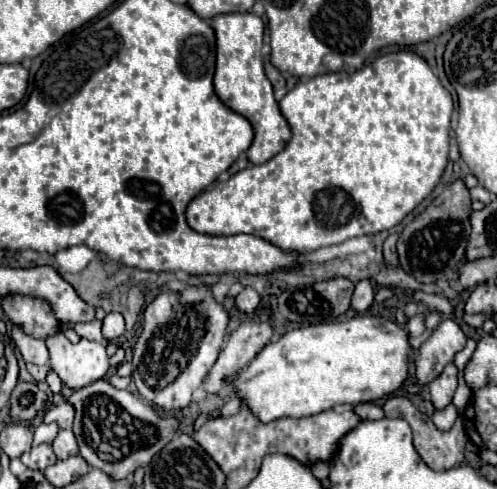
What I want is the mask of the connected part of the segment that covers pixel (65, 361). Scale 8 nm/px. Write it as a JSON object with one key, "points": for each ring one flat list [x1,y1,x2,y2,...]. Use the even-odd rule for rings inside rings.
{"points":[[56,333,46,339,46,347,50,351,50,365,70,389,86,387,102,379,110,369,106,349,96,341,80,339,72,343,64,333]]}

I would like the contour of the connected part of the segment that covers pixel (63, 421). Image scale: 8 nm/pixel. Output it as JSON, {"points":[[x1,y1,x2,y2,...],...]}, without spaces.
{"points":[[68,401,48,409,46,415,44,415,44,423,58,423,60,429,72,427,72,421,74,421,74,409,72,409,72,405]]}

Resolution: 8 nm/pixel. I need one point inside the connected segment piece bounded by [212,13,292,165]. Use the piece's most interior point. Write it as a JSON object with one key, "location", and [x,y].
{"location":[239,81]}

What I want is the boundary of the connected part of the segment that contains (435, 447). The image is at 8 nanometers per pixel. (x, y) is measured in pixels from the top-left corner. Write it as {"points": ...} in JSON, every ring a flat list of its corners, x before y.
{"points":[[390,397,386,399,386,403,382,405,386,417,402,417,414,431,414,447,418,451,418,455,424,459,424,463,434,469,434,471,448,471,456,465,460,465,464,461,464,447,466,447,466,441,468,441,468,435,464,431,464,419,458,417,458,421,454,423,454,427,450,431,440,431,432,419,422,413,410,399,406,397]]}

